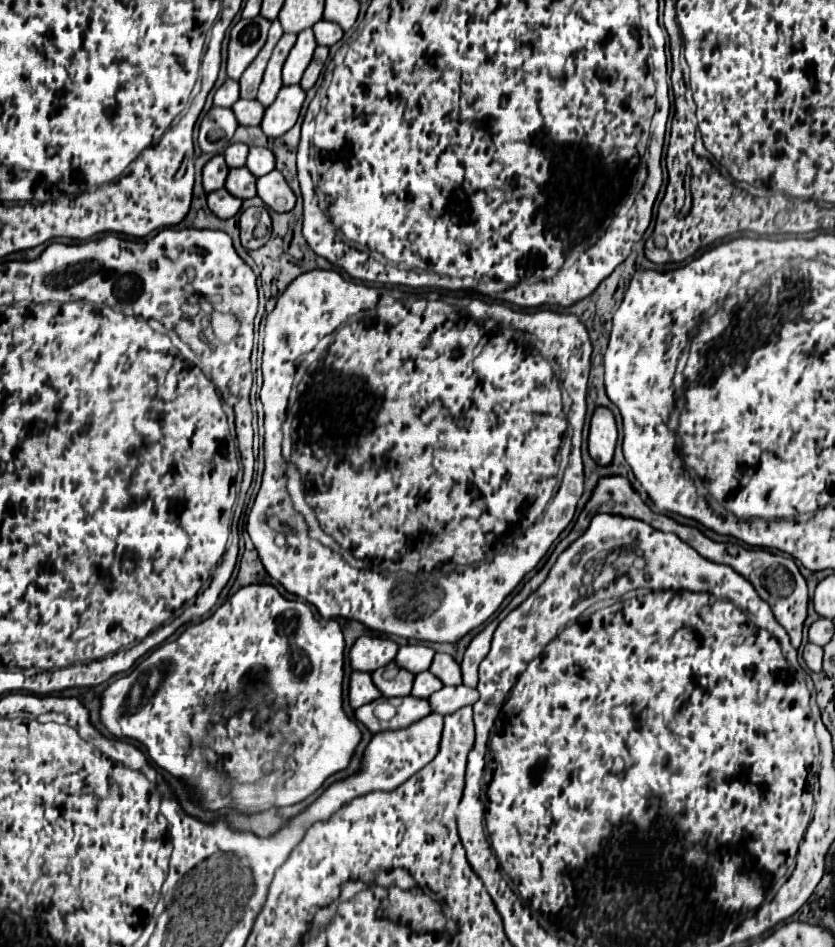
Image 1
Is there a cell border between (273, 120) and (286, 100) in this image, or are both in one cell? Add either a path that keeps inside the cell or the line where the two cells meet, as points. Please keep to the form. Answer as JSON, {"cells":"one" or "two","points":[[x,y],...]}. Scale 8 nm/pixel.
{"cells":"one","points":[[280,112]]}

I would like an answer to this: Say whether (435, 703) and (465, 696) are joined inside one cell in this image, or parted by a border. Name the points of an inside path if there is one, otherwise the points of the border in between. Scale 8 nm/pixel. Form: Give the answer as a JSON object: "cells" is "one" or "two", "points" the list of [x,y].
{"cells":"one","points":[[450,705]]}

